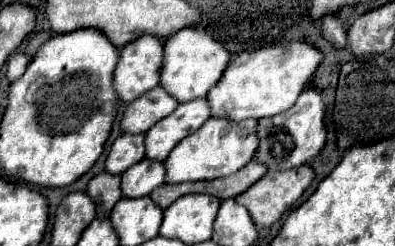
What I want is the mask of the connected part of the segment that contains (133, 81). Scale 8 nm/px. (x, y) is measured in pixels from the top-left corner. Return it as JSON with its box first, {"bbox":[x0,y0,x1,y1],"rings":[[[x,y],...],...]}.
{"bbox":[114,35,164,103],"rings":[[[142,35],[140,39],[134,39],[132,43],[124,45],[120,51],[120,61],[114,71],[114,87],[124,103],[130,103],[144,95],[144,91],[154,89],[160,85],[160,67],[164,61],[164,41],[154,35]]]}

